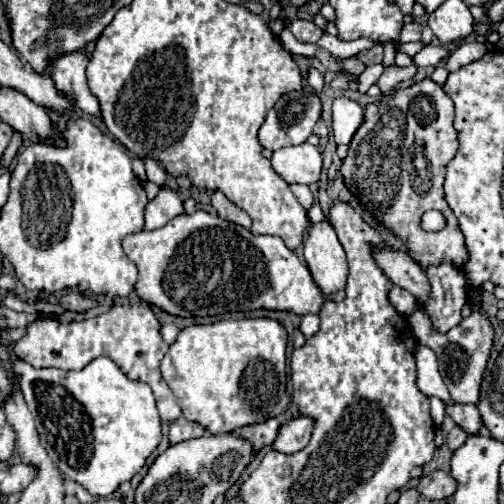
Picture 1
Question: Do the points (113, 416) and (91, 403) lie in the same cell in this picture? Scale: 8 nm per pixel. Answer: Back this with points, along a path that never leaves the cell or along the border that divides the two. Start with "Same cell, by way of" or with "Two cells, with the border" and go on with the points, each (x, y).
Same cell, by way of (112, 414)

